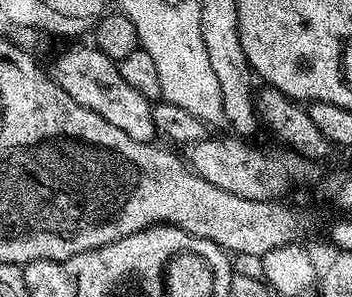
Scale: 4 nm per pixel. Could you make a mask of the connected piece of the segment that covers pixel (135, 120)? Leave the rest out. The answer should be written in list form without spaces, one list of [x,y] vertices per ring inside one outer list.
[[[93,45],[71,47],[68,51],[61,52],[56,57],[55,64],[49,67],[49,74],[54,83],[61,85],[61,89],[65,89],[65,93],[69,93],[73,101],[77,101],[77,105],[105,117],[109,125],[117,125],[117,129],[121,129],[121,133],[128,137],[133,137],[133,141],[149,143],[156,138],[151,112],[152,100],[141,97],[137,89],[132,89],[121,78],[118,62],[105,57],[105,53],[101,53]]]

